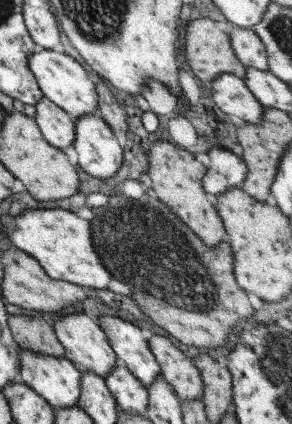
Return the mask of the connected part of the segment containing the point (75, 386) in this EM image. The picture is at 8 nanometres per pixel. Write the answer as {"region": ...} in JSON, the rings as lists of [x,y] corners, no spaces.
{"region":[[[18,349],[19,381],[46,400],[51,408],[75,407],[80,395],[80,372],[64,357]]]}

